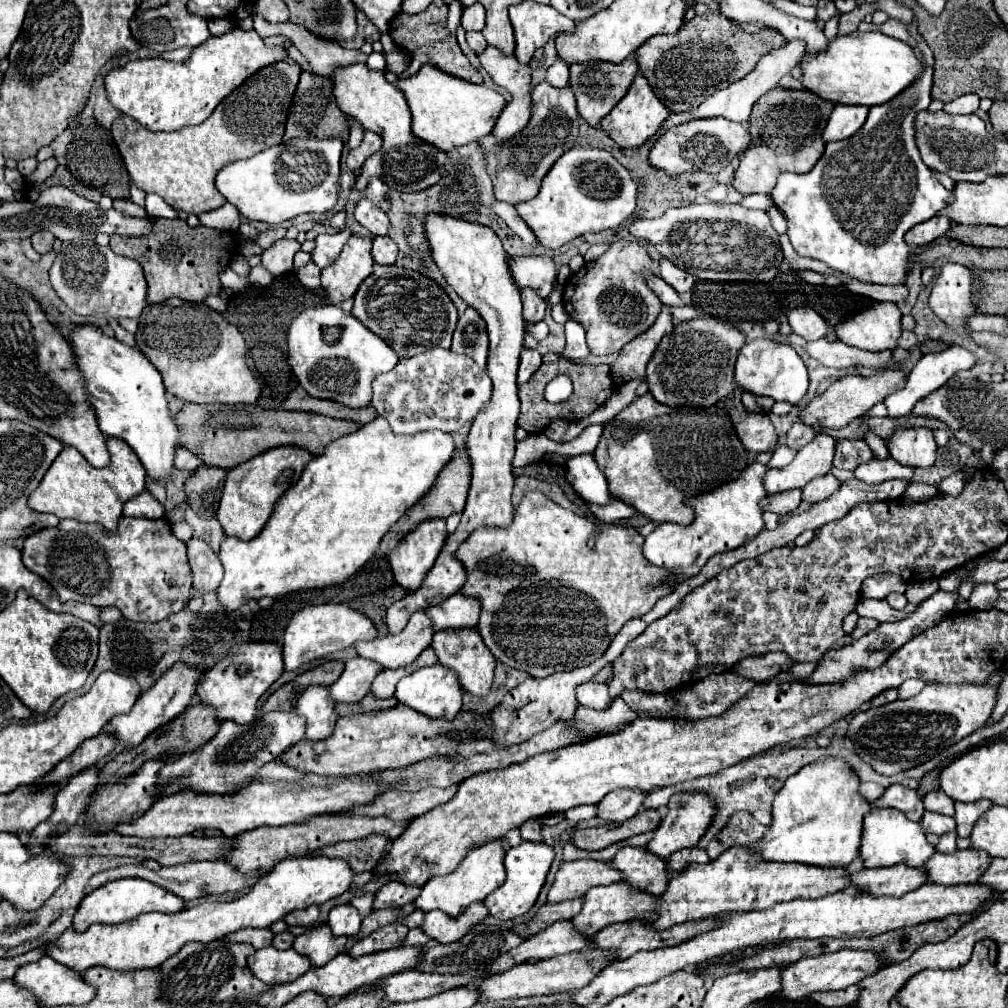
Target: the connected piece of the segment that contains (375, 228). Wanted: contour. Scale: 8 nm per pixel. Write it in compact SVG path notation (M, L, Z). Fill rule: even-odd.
M361 197L355 205L355 219L369 229L373 235L387 235L389 223L387 223L387 215L367 197Z

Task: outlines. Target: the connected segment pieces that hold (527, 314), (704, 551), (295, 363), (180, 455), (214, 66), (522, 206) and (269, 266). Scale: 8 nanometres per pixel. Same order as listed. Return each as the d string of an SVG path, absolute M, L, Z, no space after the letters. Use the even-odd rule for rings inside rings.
M523 289L521 291L521 301L523 301L523 319L527 323L537 323L545 317L547 303L533 289Z
M753 461L745 471L741 471L741 479L733 479L733 483L727 483L717 491L709 491L707 495L687 499L689 507L693 507L695 511L693 523L685 527L675 523L659 523L657 529L649 537L645 537L643 555L647 557L647 561L675 571L677 579L669 577L669 583L681 583L683 579L697 575L697 571L701 571L701 567L707 563L711 555L737 549L745 545L749 539L753 539L763 529L763 511L759 507L759 501L763 495L767 495L763 487L765 471L765 465Z
M335 305L311 307L311 309L305 309L303 313L299 313L293 319L291 327L289 327L287 343L289 343L289 365L291 365L293 373L295 373L295 377L299 379L299 385L311 397L331 399L331 401L337 401L337 403L341 403L345 407L351 407L351 409L369 407L371 405L371 383L373 383L373 379L379 373L391 371L397 365L397 361L399 361L399 357L393 353L393 349L383 339L379 339L367 327L361 327L361 323L353 315L345 315L341 311L341 307L335 307ZM329 327L337 327L339 329L339 339L335 343L327 343L323 339L323 333Z
M179 447L179 449L175 451L175 467L177 467L177 469L195 471L199 465L201 465L199 457L193 455L191 451L187 451L187 449L183 449L183 447Z
M233 27L219 37L211 35L205 43L193 49L187 61L173 63L161 57L155 59L131 59L119 69L111 69L105 75L105 93L109 103L121 113L139 121L151 131L173 131L185 125L203 123L213 109L245 79L257 73L261 67L287 59L285 45L265 45L263 37L255 29L245 31Z
M573 147L557 159L541 183L539 195L531 201L519 203L515 209L519 217L535 233L537 241L549 249L559 249L571 239L587 231L613 229L635 211L637 187L629 171L603 149Z
M279 239L261 255L261 263L271 275L281 275L293 269L293 257L301 249L297 239Z

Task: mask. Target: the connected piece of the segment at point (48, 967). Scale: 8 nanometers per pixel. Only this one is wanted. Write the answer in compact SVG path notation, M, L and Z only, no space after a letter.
M41 957L37 963L19 967L15 983L33 991L41 1007L85 1005L97 993L93 985L81 979L79 971L73 971L51 957Z

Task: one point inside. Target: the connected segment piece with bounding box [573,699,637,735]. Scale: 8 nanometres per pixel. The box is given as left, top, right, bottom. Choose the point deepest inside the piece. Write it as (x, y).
(613, 718)

